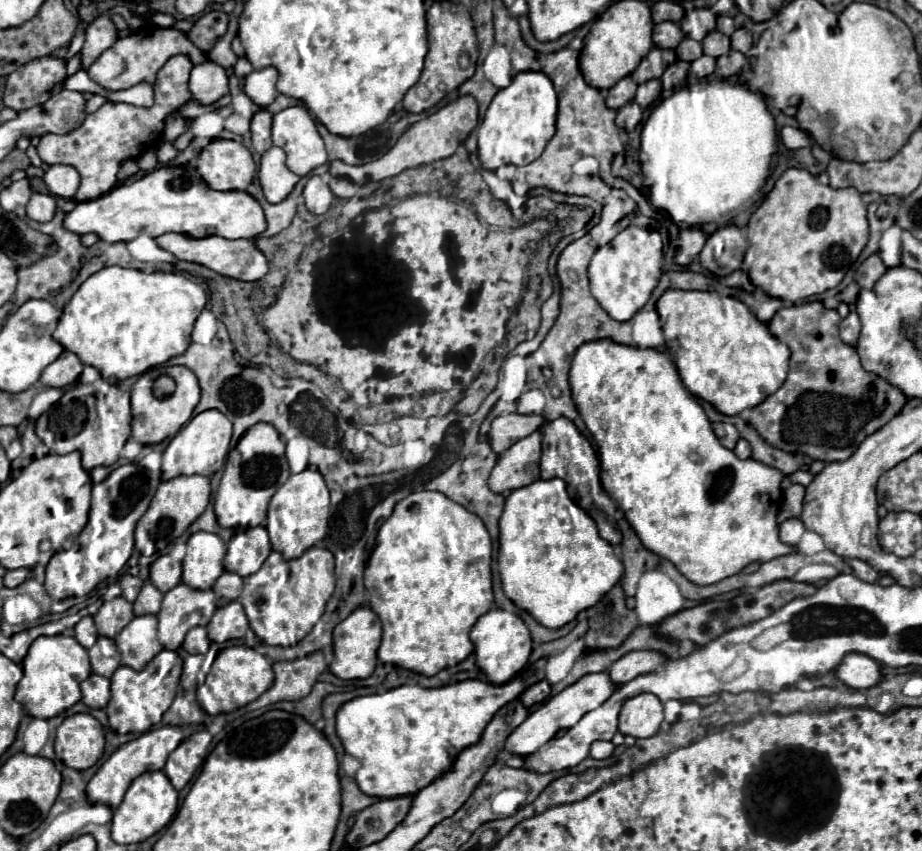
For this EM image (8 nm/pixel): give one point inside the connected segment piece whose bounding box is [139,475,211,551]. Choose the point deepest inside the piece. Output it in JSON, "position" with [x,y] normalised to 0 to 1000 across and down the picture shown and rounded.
{"position":[192,591]}

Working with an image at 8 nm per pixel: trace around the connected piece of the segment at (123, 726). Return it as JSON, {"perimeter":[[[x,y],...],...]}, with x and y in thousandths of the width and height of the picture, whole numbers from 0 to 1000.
{"perimeter":[[[177,763],[155,788],[129,784],[120,796],[120,824],[116,828],[118,852],[127,861],[157,861],[175,850],[177,838],[190,821],[198,777],[190,765]]]}

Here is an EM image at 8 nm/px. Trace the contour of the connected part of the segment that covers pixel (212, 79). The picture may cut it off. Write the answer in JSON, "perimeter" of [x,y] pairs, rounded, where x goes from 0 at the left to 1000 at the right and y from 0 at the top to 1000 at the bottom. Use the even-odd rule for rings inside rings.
{"perimeter":[[[231,72],[209,79],[205,90],[205,107],[207,107],[207,119],[211,119],[214,123],[229,126],[244,109],[248,109],[244,81],[233,76]]]}

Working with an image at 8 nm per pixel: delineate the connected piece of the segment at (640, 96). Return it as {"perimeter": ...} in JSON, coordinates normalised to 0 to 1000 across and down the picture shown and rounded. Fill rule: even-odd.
{"perimeter":[[[706,93],[704,98],[695,98],[693,100],[689,119],[695,126],[704,126],[706,121],[710,121],[715,116],[715,112],[717,112],[717,95],[715,93]]]}

